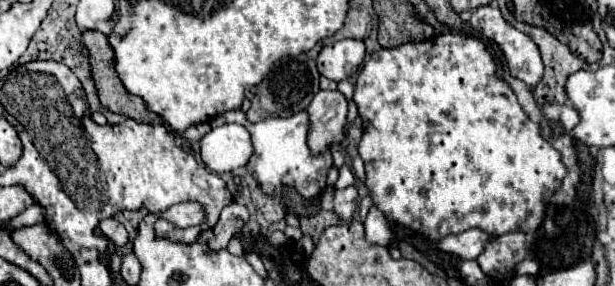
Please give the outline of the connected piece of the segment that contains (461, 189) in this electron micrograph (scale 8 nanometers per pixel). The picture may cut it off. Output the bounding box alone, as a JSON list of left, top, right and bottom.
[354,33,566,241]

